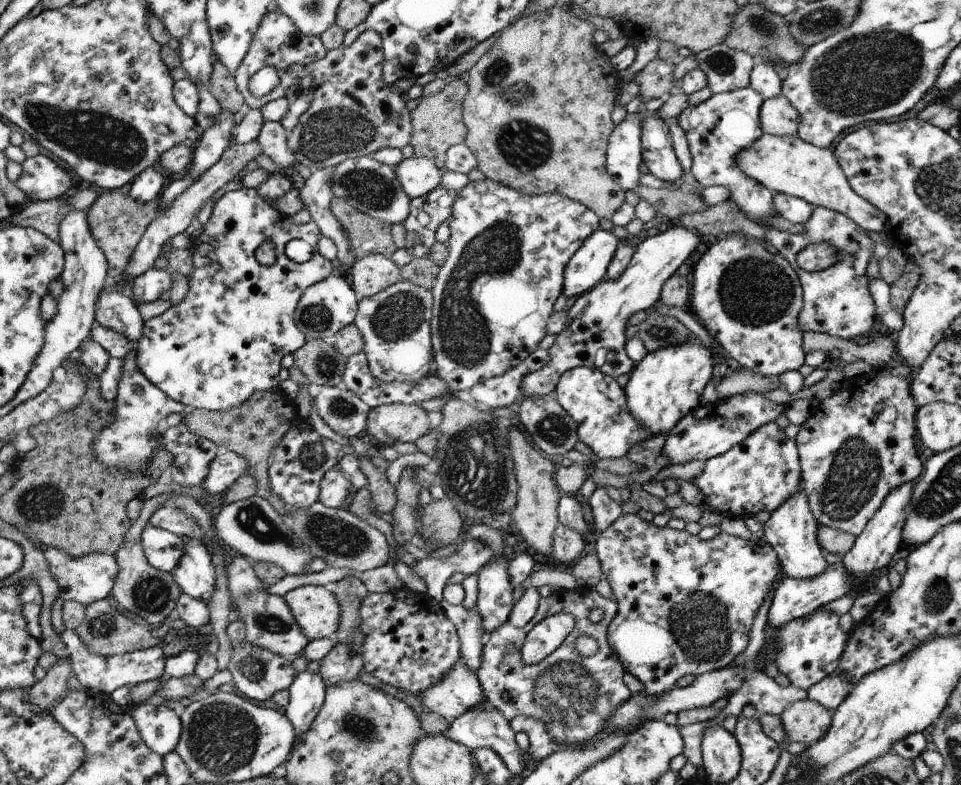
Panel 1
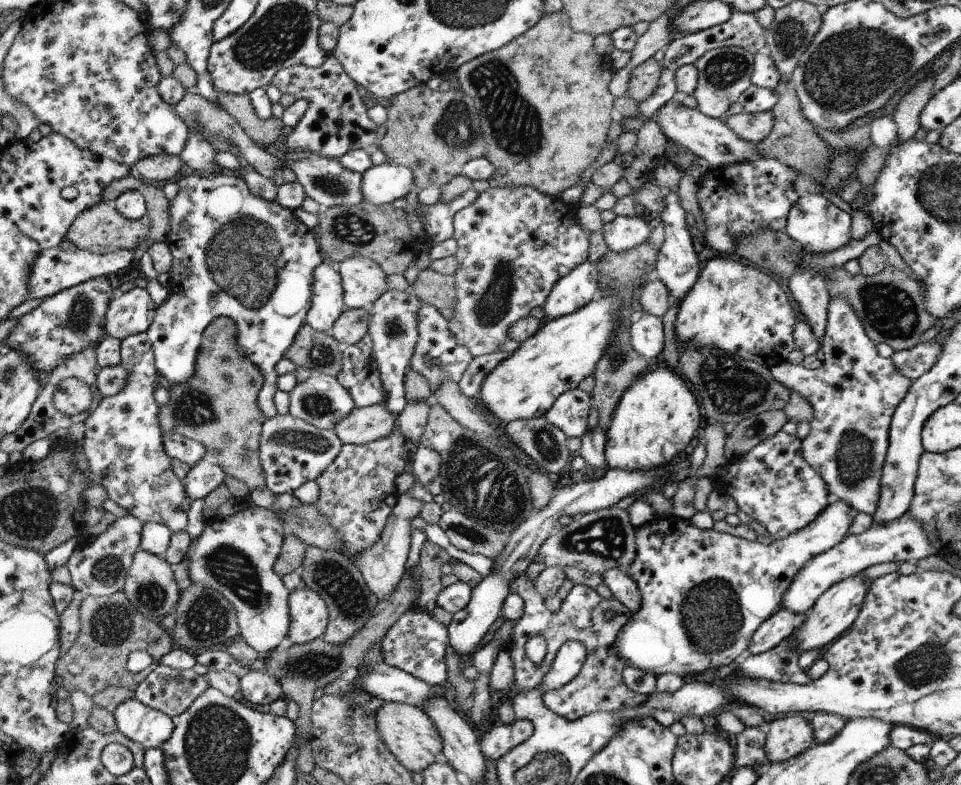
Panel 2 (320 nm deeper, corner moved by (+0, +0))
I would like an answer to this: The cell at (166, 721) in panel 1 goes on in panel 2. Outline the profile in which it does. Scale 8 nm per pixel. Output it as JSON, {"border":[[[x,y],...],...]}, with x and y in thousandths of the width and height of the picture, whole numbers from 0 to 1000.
{"border":[[[140,888],[123,898],[118,910],[122,930],[151,955],[168,952],[182,931],[181,915],[151,899]]]}

